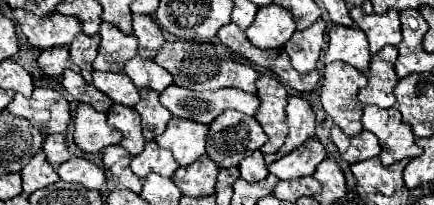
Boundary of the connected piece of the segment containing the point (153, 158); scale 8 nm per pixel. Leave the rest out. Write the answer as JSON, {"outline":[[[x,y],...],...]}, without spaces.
{"outline":[[[146,142],[144,152],[134,156],[130,162],[130,170],[140,178],[146,178],[150,172],[170,178],[176,172],[176,168],[178,164],[174,156],[170,154],[170,150],[160,148],[156,142]]]}

